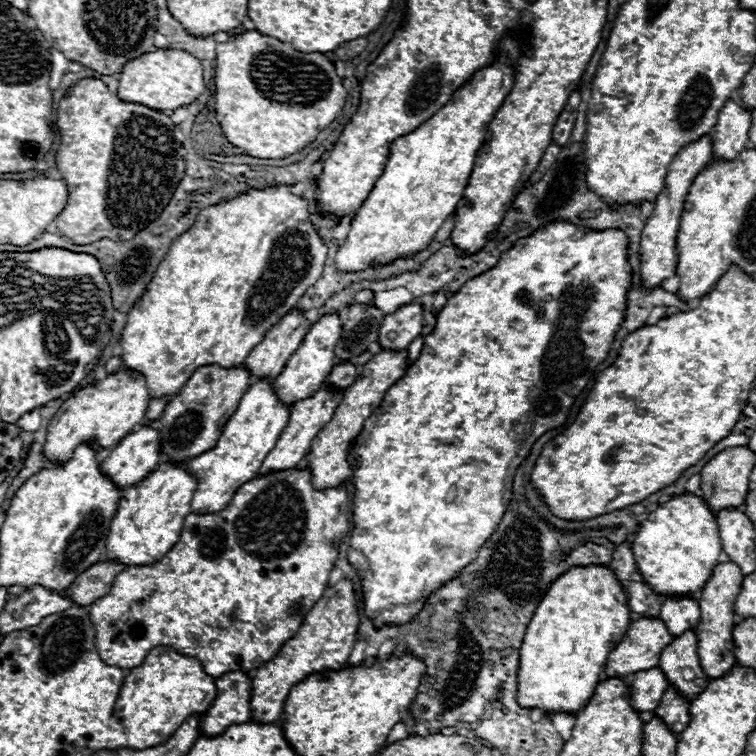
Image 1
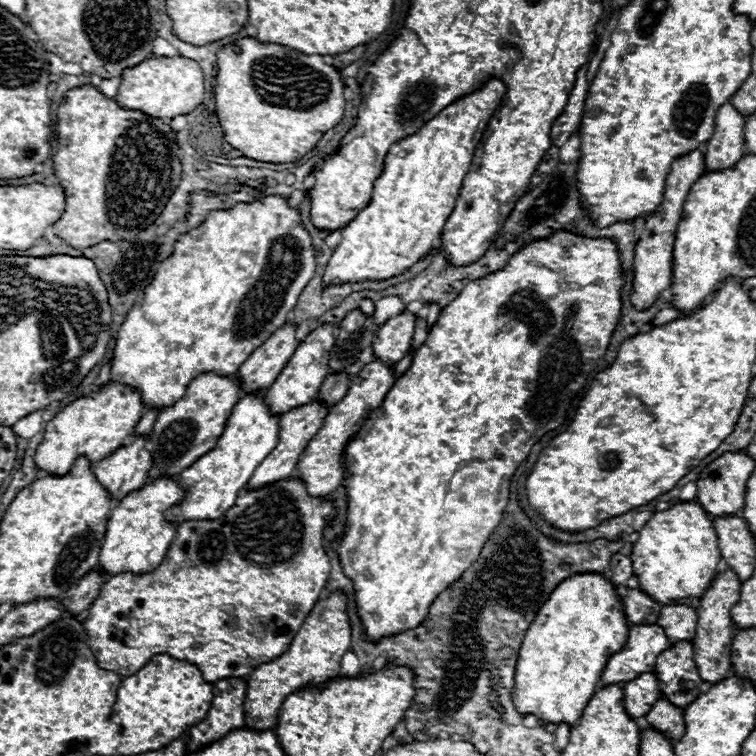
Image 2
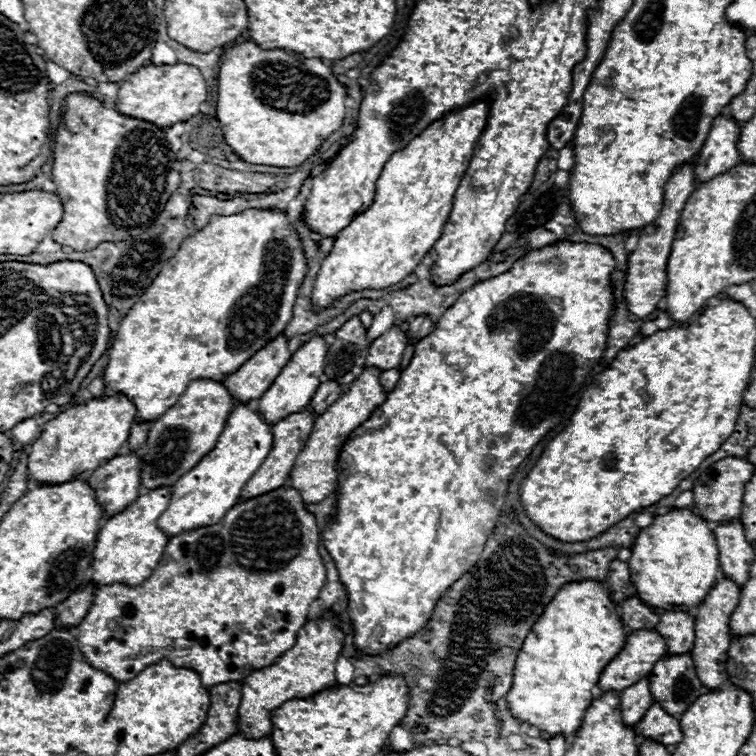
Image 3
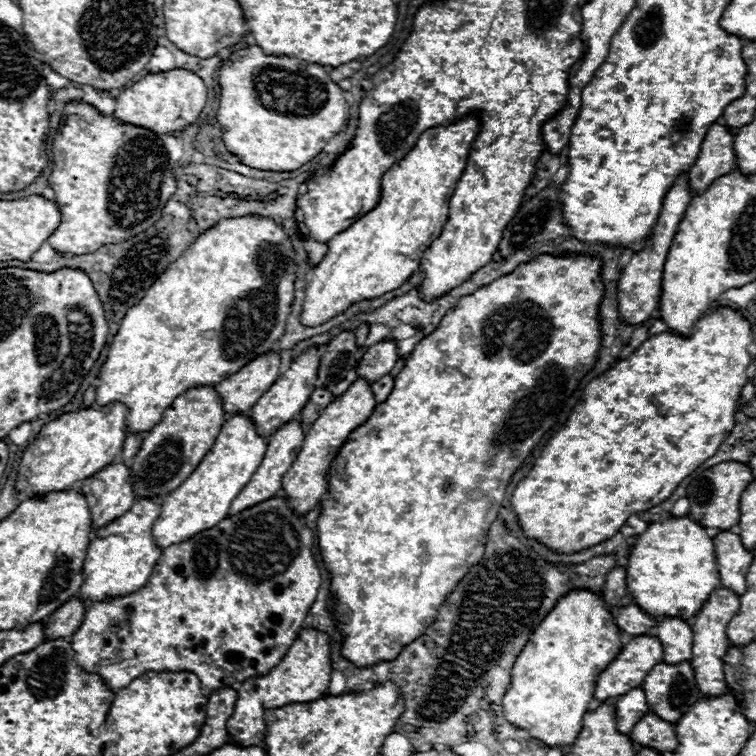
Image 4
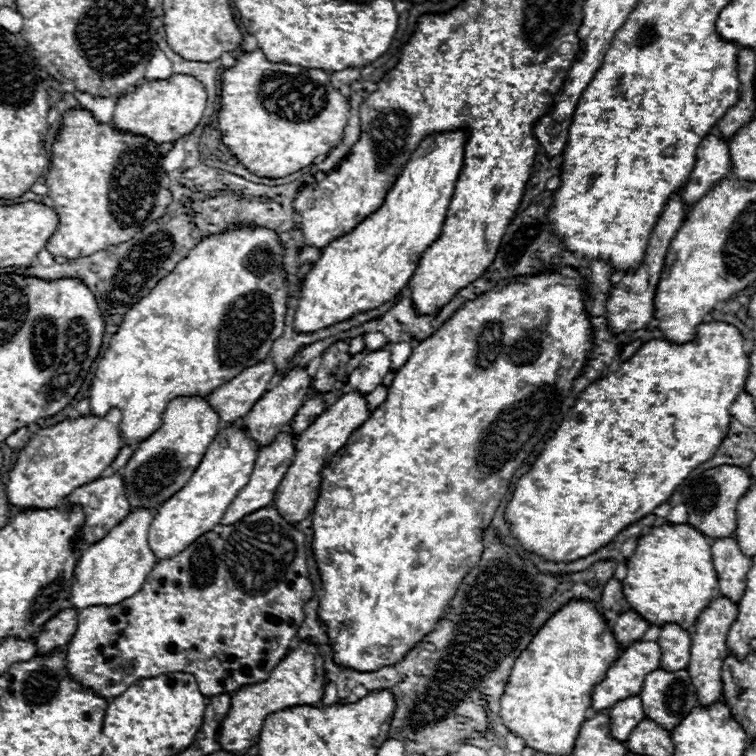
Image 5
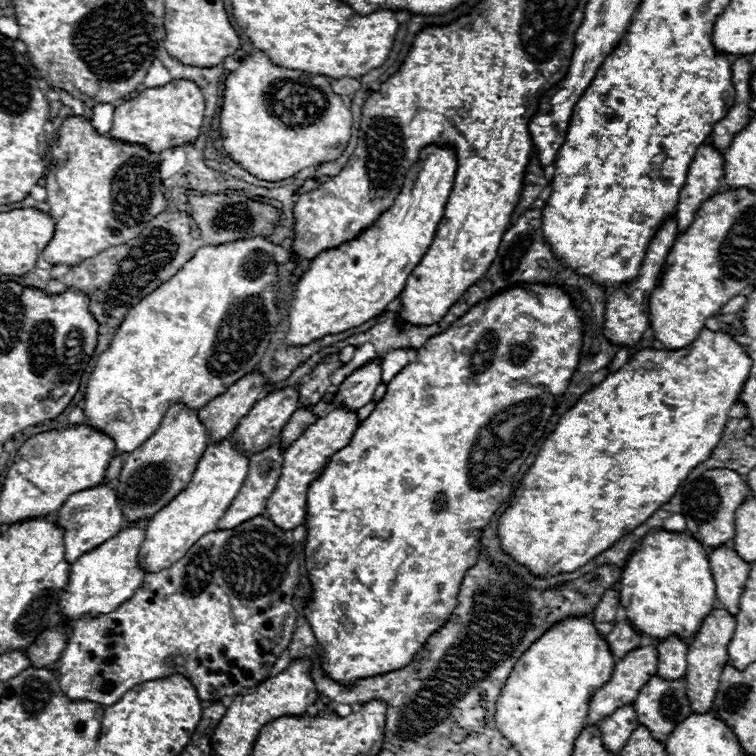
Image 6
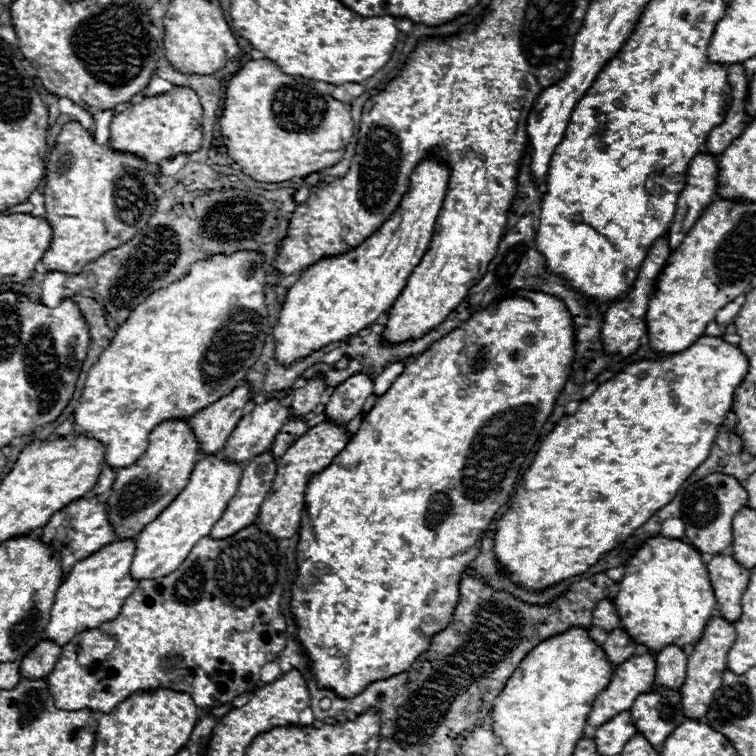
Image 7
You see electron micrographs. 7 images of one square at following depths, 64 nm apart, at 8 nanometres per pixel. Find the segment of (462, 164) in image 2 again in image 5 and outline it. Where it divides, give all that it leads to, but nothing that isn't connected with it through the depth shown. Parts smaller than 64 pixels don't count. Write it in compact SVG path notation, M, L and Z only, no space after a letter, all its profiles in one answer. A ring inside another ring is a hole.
M462 130L424 138L390 188L382 208L350 234L322 248L320 258L310 268L300 288L294 314L296 332L316 332L394 300L414 274L422 252L440 234L456 178L462 170L464 142L466 132Z

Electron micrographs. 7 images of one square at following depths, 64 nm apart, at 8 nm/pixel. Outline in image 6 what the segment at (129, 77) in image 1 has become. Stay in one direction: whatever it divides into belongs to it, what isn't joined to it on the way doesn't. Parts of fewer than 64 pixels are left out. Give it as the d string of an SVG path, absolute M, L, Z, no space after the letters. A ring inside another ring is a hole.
M174 80L162 88L146 88L138 98L126 100L116 106L114 124L110 136L120 142L146 146L150 152L158 154L168 148L192 144L200 136L200 126L204 120L204 96L194 82Z

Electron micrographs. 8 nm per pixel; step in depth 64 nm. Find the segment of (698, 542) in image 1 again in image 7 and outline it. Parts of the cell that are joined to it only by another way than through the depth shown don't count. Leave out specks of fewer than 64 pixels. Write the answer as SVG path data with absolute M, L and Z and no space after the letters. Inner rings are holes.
M662 536L648 538L632 556L622 580L618 582L614 606L620 626L630 634L630 638L654 654L668 644L680 648L694 646L702 638L706 622L716 614L714 590L700 554L682 540Z

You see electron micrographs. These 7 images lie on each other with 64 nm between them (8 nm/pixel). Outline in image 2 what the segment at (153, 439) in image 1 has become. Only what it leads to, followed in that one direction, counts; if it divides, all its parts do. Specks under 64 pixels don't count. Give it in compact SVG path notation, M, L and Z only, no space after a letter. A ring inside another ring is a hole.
M150 436L134 438L130 446L118 448L114 454L92 466L96 480L116 502L146 484L146 470L152 468L152 456L144 448L148 438Z

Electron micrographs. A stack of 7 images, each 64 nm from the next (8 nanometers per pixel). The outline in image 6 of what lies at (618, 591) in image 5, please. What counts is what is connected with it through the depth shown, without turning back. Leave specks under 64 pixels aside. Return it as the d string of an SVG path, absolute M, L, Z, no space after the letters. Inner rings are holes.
M610 590L610 592L598 602L598 608L594 610L594 620L596 620L596 622L616 622L616 620L618 620L618 610L620 610L618 592L616 592L616 590Z

